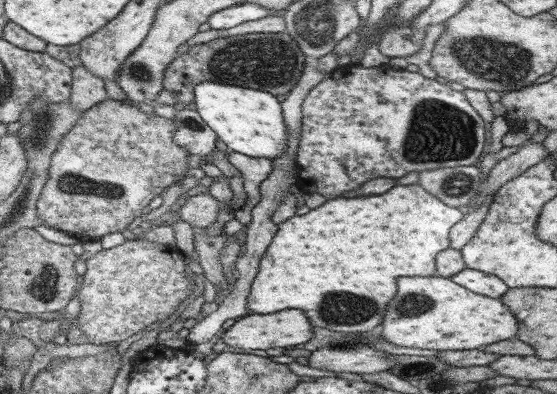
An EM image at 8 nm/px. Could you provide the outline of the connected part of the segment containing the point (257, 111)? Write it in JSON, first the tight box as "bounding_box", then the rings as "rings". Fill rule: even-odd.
{"bounding_box":[191,82,288,159],"rings":[[[201,82],[194,87],[191,106],[215,133],[217,139],[232,152],[247,157],[273,159],[286,150],[288,131],[281,119],[279,101],[265,91],[246,87],[231,87],[223,83]]]}

